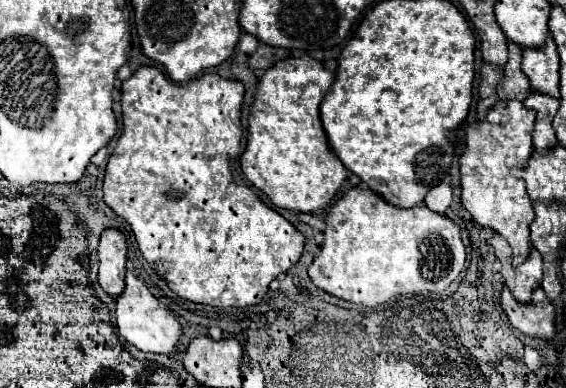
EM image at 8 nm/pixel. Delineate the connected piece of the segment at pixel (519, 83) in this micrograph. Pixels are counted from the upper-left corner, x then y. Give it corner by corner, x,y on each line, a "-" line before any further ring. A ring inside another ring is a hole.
507,40
507,50
509,50
509,60
503,68
501,84
497,84
497,96
501,100
519,100
521,102
531,92
529,80
523,76
523,70
521,70
521,46

